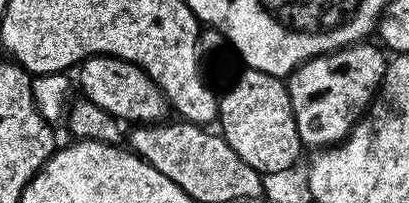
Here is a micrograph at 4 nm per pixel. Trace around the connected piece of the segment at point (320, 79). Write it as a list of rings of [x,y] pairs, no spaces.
[[[359,43],[337,49],[335,53],[321,53],[289,74],[286,89],[290,93],[303,146],[329,147],[338,144],[369,109],[378,86],[385,78],[388,64],[387,54],[377,44],[370,44]]]

